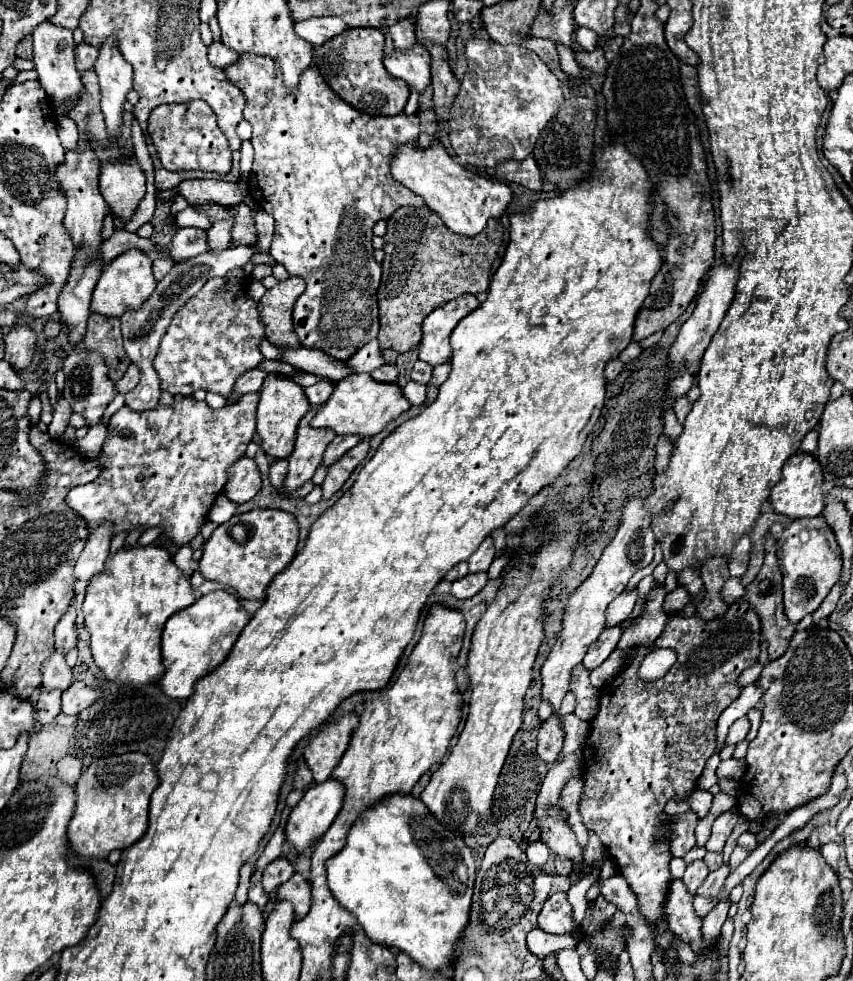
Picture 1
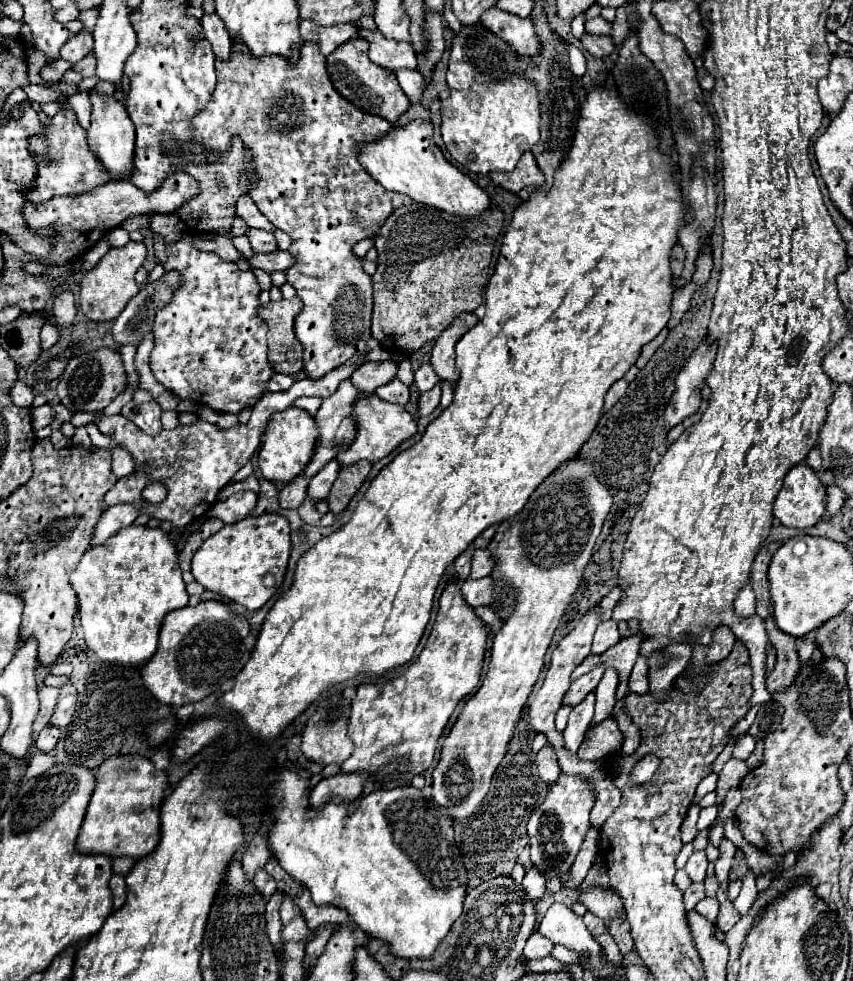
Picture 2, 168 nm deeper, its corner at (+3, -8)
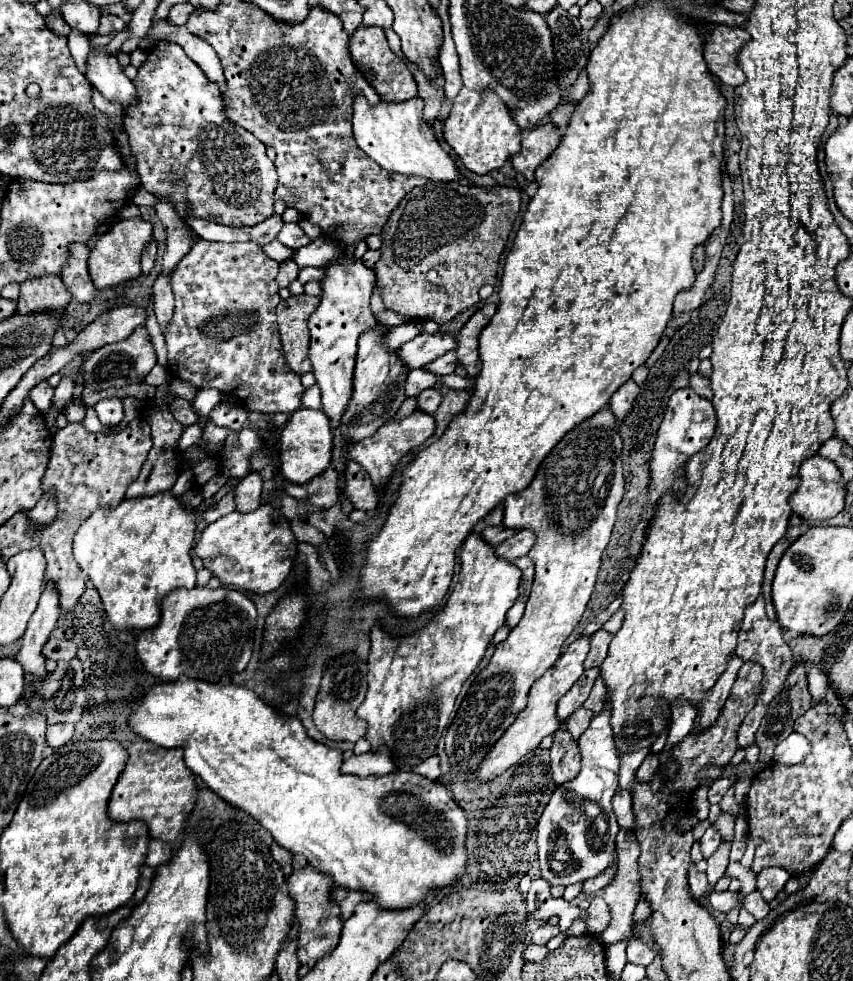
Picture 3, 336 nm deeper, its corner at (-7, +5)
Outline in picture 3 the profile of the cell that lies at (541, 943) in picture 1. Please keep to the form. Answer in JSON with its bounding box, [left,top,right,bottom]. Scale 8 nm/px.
[531,924,559,946]

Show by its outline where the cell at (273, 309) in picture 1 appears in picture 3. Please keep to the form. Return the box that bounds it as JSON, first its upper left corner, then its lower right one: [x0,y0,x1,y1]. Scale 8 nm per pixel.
[279,296,319,374]

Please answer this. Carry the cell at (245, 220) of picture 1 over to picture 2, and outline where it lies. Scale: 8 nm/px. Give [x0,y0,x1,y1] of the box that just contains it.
[247,227,277,253]

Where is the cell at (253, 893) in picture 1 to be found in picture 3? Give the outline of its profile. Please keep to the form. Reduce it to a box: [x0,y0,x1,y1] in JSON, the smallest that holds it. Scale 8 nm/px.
[271,842,293,872]

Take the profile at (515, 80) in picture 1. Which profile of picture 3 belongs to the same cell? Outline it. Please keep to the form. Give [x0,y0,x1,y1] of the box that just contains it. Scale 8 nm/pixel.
[443,88,521,174]

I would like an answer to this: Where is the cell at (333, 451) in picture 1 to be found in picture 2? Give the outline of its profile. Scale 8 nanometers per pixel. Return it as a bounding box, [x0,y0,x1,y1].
[307,459,341,501]

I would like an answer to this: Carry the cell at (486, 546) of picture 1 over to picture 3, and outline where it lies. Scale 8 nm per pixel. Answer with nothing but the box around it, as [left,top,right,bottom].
[497,530,535,562]

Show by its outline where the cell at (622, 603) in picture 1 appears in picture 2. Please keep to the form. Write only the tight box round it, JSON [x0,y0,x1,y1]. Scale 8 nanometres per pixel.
[593,619,619,655]

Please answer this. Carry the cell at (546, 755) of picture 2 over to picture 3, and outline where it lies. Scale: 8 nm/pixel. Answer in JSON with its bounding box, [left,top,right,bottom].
[551,728,581,786]

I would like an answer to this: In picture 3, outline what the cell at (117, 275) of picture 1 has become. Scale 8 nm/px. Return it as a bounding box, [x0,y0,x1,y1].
[87,218,153,288]

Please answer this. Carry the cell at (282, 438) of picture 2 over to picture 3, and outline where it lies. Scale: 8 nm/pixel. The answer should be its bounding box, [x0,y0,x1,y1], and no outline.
[279,408,333,484]

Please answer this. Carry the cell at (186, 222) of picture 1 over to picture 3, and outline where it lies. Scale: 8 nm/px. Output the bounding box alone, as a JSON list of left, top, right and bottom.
[261,240,293,262]

